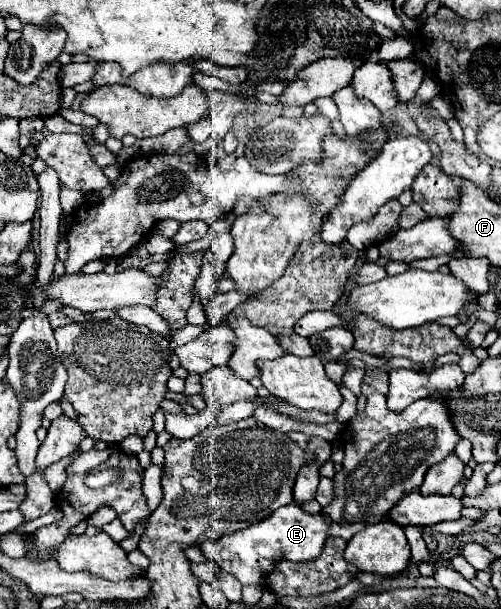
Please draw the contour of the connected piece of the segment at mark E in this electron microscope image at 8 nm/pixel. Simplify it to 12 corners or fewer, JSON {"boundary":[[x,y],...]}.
{"boundary":[[281,506],[201,548],[243,586],[319,556],[329,518]]}

